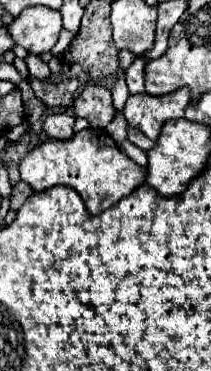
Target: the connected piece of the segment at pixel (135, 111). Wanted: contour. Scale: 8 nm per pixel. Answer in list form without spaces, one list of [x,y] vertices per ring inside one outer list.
[[[179,88],[163,96],[137,94],[127,98],[123,116],[129,126],[139,128],[151,140],[157,140],[163,122],[171,118],[183,118],[187,104],[189,104],[189,88]]]

